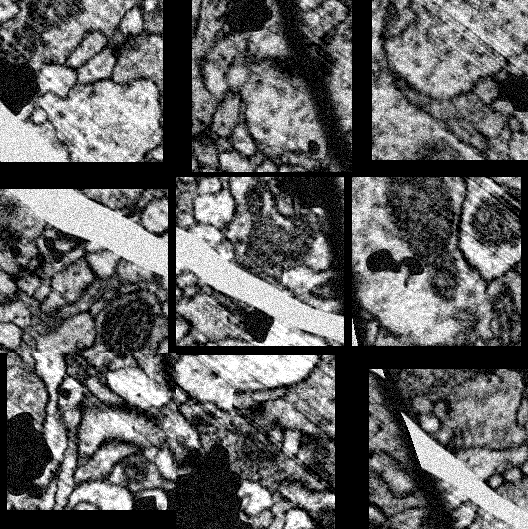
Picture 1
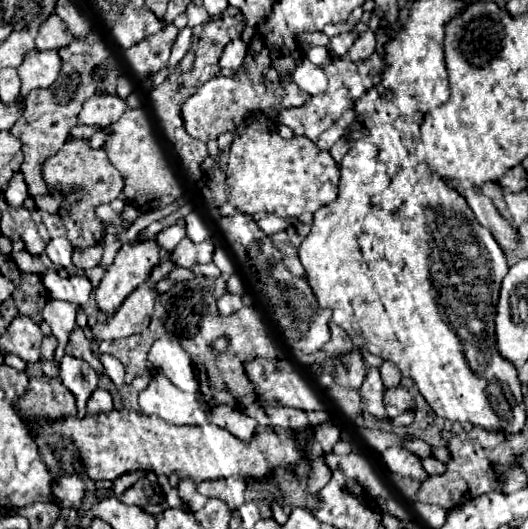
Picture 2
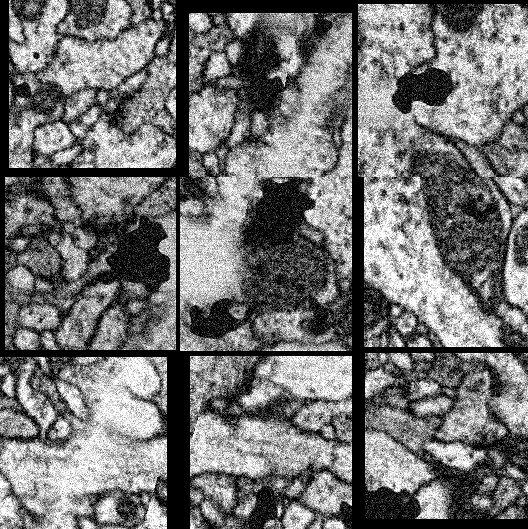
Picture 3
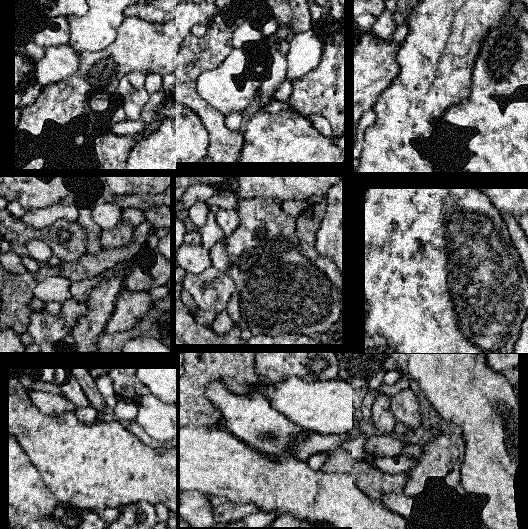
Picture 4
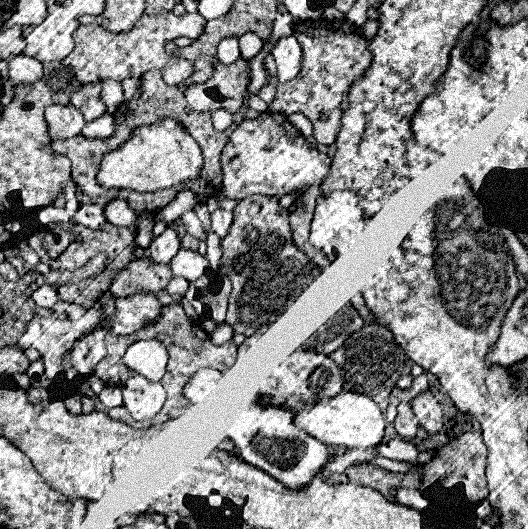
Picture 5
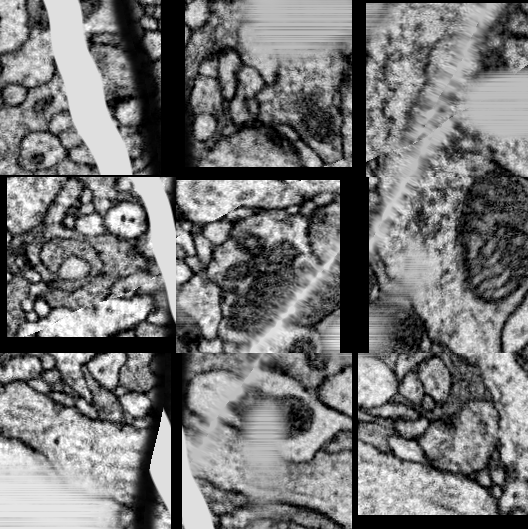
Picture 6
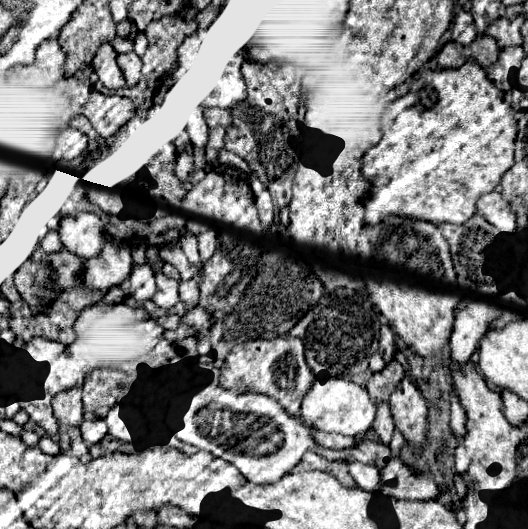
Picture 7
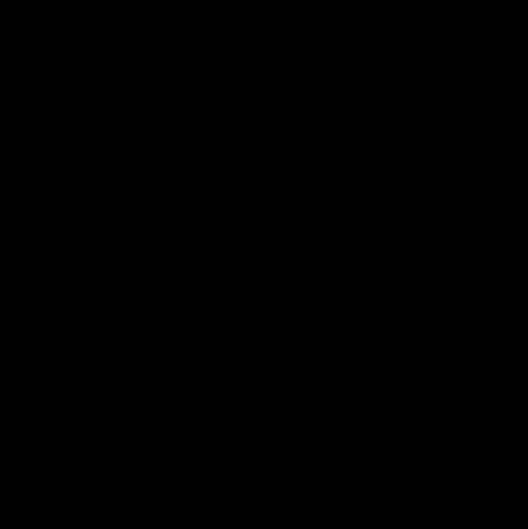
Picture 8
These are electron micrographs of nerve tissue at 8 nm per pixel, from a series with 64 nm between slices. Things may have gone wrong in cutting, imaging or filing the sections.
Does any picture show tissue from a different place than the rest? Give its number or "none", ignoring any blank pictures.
none

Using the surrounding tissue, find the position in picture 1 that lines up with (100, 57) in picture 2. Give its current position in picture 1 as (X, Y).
(44, 31)

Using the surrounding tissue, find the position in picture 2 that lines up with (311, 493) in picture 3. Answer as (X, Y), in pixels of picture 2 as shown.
(316, 508)

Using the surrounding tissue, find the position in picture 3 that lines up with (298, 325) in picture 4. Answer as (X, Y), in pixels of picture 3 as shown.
(298, 300)

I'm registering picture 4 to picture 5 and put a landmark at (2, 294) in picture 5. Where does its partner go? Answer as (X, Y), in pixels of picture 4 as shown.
(4, 285)

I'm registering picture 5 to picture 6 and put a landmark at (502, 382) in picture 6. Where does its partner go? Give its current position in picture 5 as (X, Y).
(494, 419)

